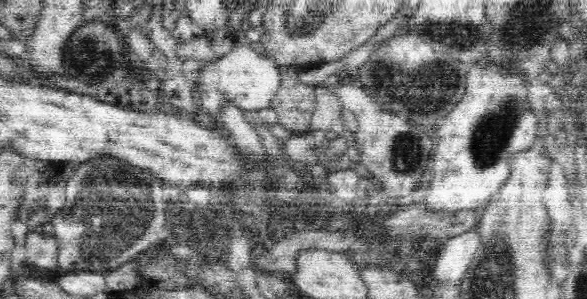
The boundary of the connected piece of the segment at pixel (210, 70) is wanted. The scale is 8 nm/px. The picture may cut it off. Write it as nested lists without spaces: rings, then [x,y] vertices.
[[[244,42],[241,46],[235,46],[231,53],[219,56],[219,59],[211,64],[205,64],[203,69],[200,68],[199,72],[192,76],[201,92],[195,92],[200,109],[216,114],[217,109],[227,102],[247,111],[270,107],[281,83],[279,67],[276,61],[259,55],[254,50]]]

